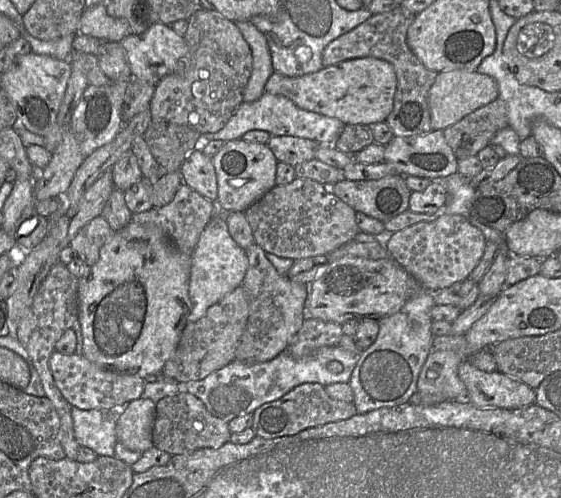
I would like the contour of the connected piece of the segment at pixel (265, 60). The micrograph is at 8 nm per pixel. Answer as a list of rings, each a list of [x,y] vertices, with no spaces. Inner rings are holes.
[[[251,21],[235,23],[252,54],[252,71],[244,90],[243,102],[253,102],[266,92],[266,82],[274,73],[271,54],[265,35]]]

